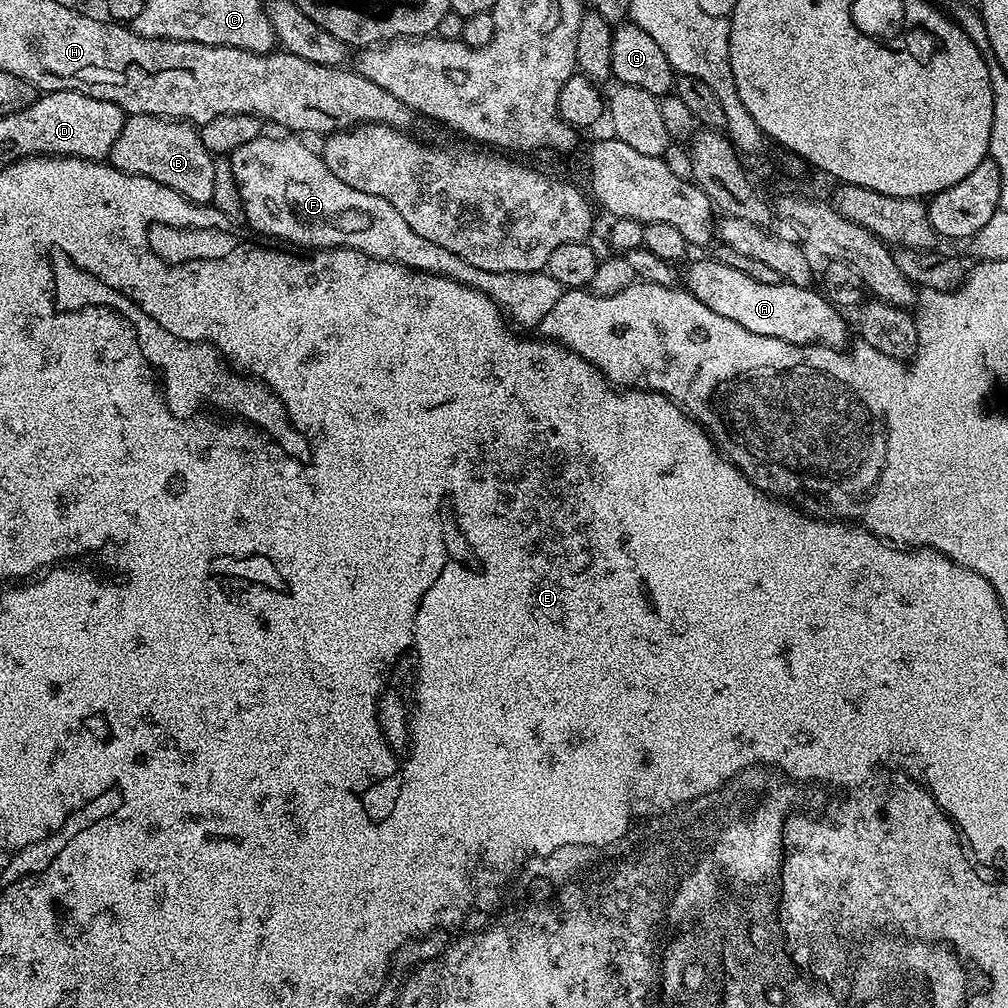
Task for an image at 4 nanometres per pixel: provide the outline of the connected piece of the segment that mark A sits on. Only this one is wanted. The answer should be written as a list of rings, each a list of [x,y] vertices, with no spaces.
[[[713,258],[694,261],[692,269],[682,276],[682,284],[702,306],[710,306],[714,314],[722,314],[722,318],[746,326],[750,334],[762,334],[791,344],[825,344],[827,348],[839,349],[847,345],[844,344],[848,340],[845,313],[823,291],[815,292],[815,287],[799,288],[787,282],[767,285]]]

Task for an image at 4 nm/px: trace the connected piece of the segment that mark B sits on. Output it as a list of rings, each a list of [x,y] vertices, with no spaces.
[[[150,114],[129,115],[114,142],[110,162],[124,173],[133,172],[162,182],[162,186],[170,186],[170,190],[182,194],[193,205],[212,204],[217,161],[204,145],[199,131],[187,120],[170,120],[166,116]]]

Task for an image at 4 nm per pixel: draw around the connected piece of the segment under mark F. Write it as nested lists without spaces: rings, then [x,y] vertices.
[[[261,134],[230,153],[230,171],[241,192],[243,219],[249,220],[258,231],[277,236],[280,239],[277,241],[304,250],[353,248],[379,260],[392,260],[395,264],[417,268],[419,272],[445,276],[486,294],[513,325],[521,324],[524,328],[535,329],[539,326],[542,318],[554,310],[554,302],[562,298],[565,288],[547,271],[478,270],[458,258],[458,254],[450,254],[450,250],[442,250],[442,246],[426,242],[426,238],[414,234],[414,230],[406,226],[406,218],[402,218],[402,214],[398,214],[386,198],[378,198],[378,194],[362,194],[362,190],[346,186],[342,178],[334,178],[334,174],[330,174],[324,165],[323,155],[316,153],[315,156],[300,141],[303,139],[292,139],[296,140]]]

